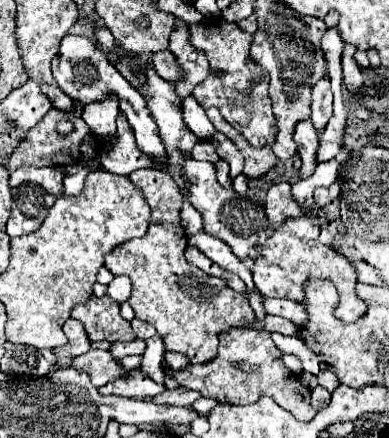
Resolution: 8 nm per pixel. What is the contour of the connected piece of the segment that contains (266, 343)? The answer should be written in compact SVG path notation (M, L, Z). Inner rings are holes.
M225 331L219 335L219 355L205 365L189 365L183 371L169 371L171 377L189 389L199 391L203 397L215 399L229 405L249 405L259 397L271 397L279 407L293 413L297 421L311 421L315 409L311 407L311 391L301 383L301 379L291 373L283 359L281 351L275 347L269 331Z

